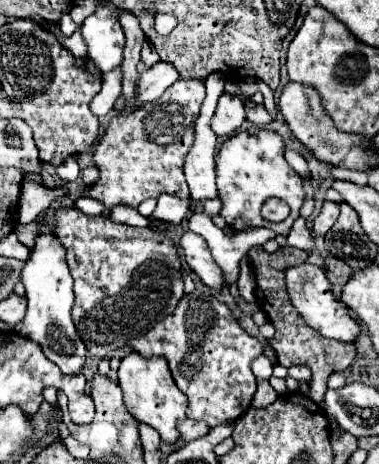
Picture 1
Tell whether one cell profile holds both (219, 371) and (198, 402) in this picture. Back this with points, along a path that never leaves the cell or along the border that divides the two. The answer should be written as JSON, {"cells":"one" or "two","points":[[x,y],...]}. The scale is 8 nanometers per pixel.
{"cells":"one","points":[[199,381]]}

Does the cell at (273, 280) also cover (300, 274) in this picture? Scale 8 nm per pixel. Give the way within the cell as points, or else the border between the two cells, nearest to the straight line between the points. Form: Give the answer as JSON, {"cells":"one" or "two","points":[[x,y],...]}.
{"cells":"two","points":[[306,262],[285,269],[284,278],[287,293],[295,309],[309,327],[316,329],[323,337],[343,342]]}

